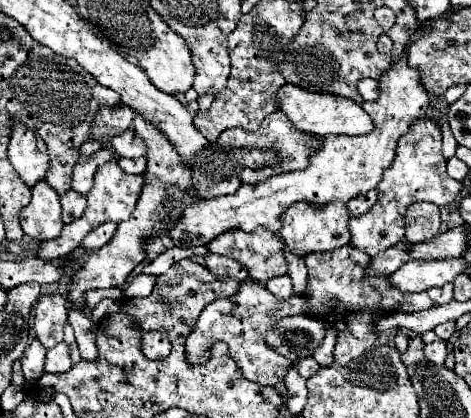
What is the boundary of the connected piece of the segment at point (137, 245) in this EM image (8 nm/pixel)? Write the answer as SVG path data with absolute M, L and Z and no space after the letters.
M140 113L134 115L134 129L144 137L144 141L148 143L150 151L148 151L148 167L146 167L146 185L142 189L142 195L138 199L138 205L132 213L132 217L124 223L118 225L112 241L108 241L108 245L104 245L102 249L94 251L88 255L86 263L74 273L72 281L70 281L70 289L68 289L68 305L76 307L76 309L84 309L86 307L86 299L84 293L90 289L112 289L112 287L122 287L128 279L128 275L132 273L132 269L142 263L146 259L144 253L144 241L148 239L148 235L158 233L158 235L166 235L168 229L172 229L172 225L178 221L180 213L194 203L192 195L186 191L186 187L192 185L190 181L190 173L188 173L188 165L184 163L184 157L178 155L178 151L174 149L174 145L168 141L168 137L154 127L152 123L148 123Z

